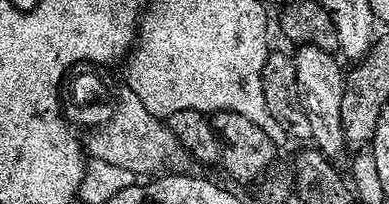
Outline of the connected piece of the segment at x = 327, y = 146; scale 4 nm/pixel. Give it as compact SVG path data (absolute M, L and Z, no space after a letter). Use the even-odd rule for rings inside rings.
M312 46L298 47L294 51L293 57L295 71L297 72L299 99L305 108L305 116L309 116L310 141L326 158L339 160L343 150L348 149L341 124L341 92L343 91L343 79L345 77L344 67L339 67L340 59L335 54Z

